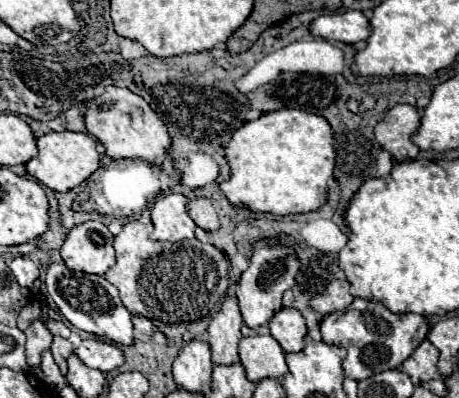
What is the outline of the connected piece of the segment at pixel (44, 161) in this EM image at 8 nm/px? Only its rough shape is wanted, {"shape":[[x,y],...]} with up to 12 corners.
{"shape":[[47,133],[25,171],[69,191],[99,167],[85,133]]}

